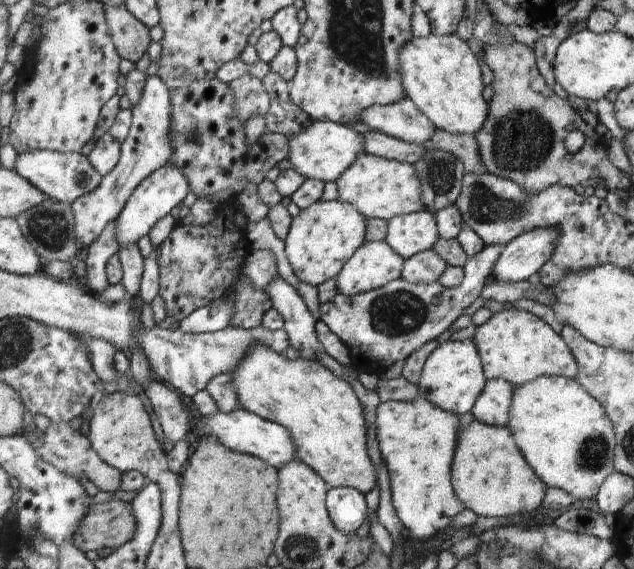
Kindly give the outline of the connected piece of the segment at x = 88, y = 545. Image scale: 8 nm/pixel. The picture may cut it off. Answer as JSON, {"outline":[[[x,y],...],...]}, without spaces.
{"outline":[[[114,498],[95,504],[83,520],[75,542],[85,552],[99,552],[109,547],[117,550],[131,542],[138,530],[134,502]]]}

